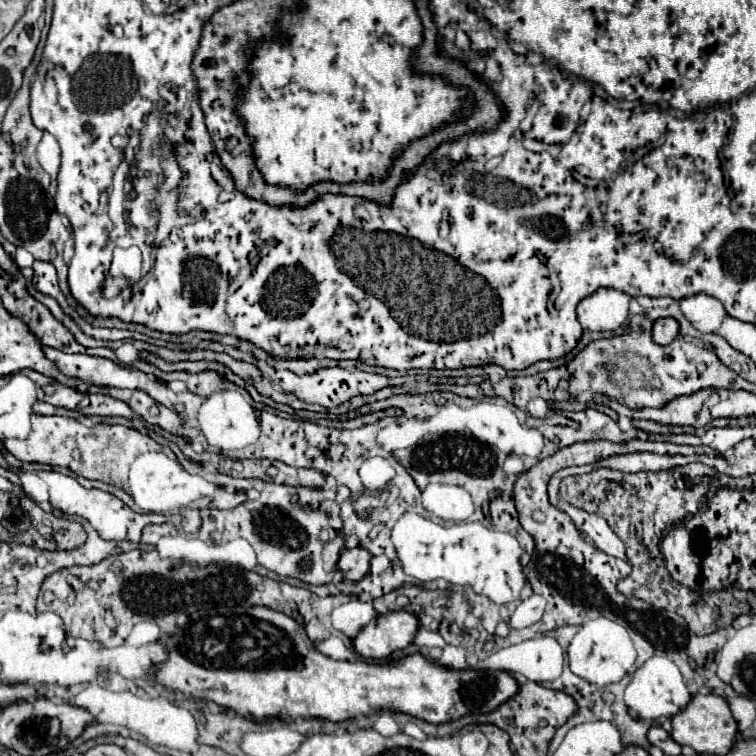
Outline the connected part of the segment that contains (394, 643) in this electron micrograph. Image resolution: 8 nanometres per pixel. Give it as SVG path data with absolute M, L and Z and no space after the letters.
M404 609L378 615L360 629L360 633L352 639L352 645L358 655L366 659L384 659L392 651L410 645L418 625L418 617Z

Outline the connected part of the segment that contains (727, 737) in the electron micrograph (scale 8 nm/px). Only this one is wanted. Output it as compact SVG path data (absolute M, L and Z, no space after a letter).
M696 693L692 701L676 715L672 715L672 733L670 737L680 743L692 747L696 753L708 755L724 755L730 751L734 737L736 737L736 719L730 713L726 699L718 697L716 693Z

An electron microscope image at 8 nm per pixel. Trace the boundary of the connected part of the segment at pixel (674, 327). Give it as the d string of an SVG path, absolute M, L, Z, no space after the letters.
M664 317L664 319L658 319L652 327L652 339L658 343L658 345L668 345L672 343L674 339L678 337L678 321L672 319L672 317Z

